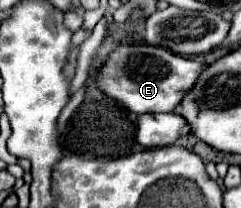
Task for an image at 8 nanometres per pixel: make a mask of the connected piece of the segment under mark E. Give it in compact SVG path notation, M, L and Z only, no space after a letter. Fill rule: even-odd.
M124 45L108 55L98 77L98 85L106 89L108 97L124 103L134 113L166 113L180 105L182 97L194 87L204 69L204 63L184 59L156 45Z

